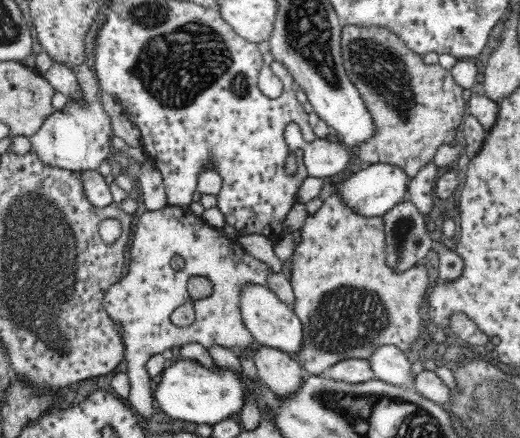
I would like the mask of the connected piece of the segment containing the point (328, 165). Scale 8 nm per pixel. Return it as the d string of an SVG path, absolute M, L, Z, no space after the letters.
M316 138L304 147L304 161L310 176L324 179L342 175L350 165L350 152L343 143Z

